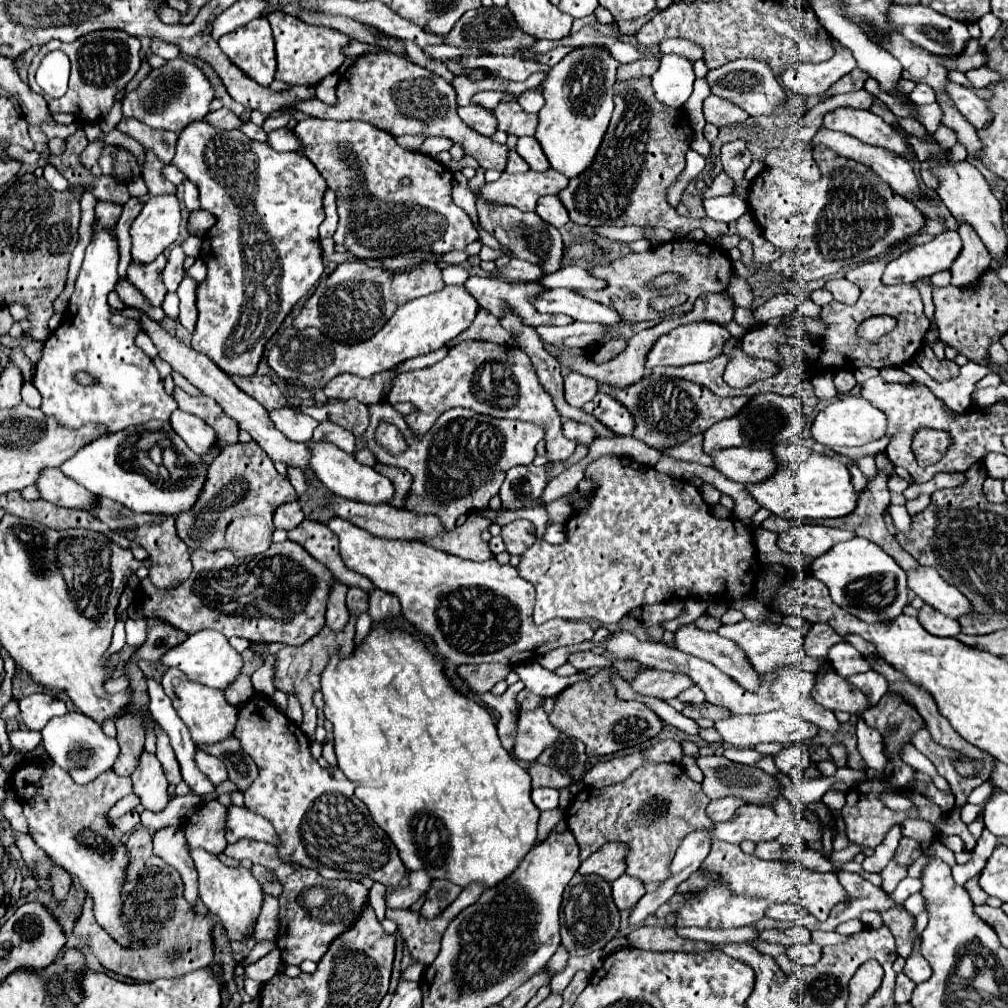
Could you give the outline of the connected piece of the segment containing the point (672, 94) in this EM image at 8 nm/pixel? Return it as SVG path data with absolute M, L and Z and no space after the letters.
M670 53L660 59L660 69L652 75L656 97L668 107L682 107L692 95L694 85L694 61L688 57Z

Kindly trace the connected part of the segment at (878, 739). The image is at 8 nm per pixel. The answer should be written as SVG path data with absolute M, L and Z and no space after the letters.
M858 717L858 725L856 725L856 733L858 733L858 749L862 753L862 757L866 759L866 765L878 773L884 773L886 769L886 755L882 753L884 751L884 745L882 745L882 735L868 727L864 723L862 717Z

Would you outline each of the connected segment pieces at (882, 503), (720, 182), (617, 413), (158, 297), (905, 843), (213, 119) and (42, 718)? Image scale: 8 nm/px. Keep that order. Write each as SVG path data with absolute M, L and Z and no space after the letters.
M876 471L876 475L874 475L872 479L868 479L868 485L866 485L862 497L858 499L858 507L856 507L856 511L854 511L852 515L848 515L848 517L840 517L840 519L824 519L824 521L818 519L818 523L826 525L826 527L840 527L840 529L852 531L852 533L858 535L858 537L866 537L866 539L870 539L872 543L880 545L890 557L894 557L894 561L896 561L904 571L908 571L908 569L912 569L918 561L916 561L910 553L906 553L906 551L900 547L900 543L896 541L896 537L890 535L888 529L886 529L884 515L886 515L886 509L888 509L888 505L890 505L890 491L888 491L888 487L886 487L886 481L888 481L888 473L884 473L884 471Z
M721 172L714 183L704 191L704 197L716 197L720 195L730 195L734 191L734 181L726 175L726 173Z
M598 391L596 397L582 407L582 411L596 417L602 425L606 425L616 435L632 435L634 421L628 409L624 409L624 405L620 405L616 399L608 397L602 391Z
M158 257L152 265L132 265L128 267L128 281L150 301L150 305L160 307L166 297L166 287L162 283L162 271L166 267L166 257Z
M902 837L900 845L898 845L898 851L896 851L896 855L894 855L894 861L900 863L900 865L904 865L904 867L908 867L908 865L912 865L920 855L922 855L920 843L916 843L914 839Z
M222 107L220 111L212 111L206 121L220 127L220 129L236 129L242 125L242 119L236 117L228 107Z
M34 693L20 699L20 715L30 731L40 731L52 717L68 713L66 703L46 693Z

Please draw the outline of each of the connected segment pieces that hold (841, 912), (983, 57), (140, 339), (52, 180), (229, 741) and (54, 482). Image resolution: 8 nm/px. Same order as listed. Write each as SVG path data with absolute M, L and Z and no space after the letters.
M838 871L838 881L852 897L852 901L848 901L848 905L836 905L836 909L832 909L832 915L828 915L828 919L824 923L816 921L816 917L810 917L810 915L804 919L796 919L794 923L802 925L808 931L814 931L814 929L834 931L842 921L858 919L864 911L870 911L870 909L872 911L888 911L892 907L900 907L892 901L892 897L888 893L882 891L882 887L874 887L860 873Z
M972 39L972 41L968 43L968 49L964 51L964 57L960 57L960 61L940 61L940 63L942 63L944 67L954 63L962 73L966 73L966 71L970 71L970 69L980 69L980 67L984 67L986 61L988 61L986 49L984 49L976 39Z
M140 331L140 333L136 333L136 337L134 337L134 343L148 355L148 357L152 357L152 359L156 359L158 357L158 349L154 347L154 343L152 343L152 339L144 333L144 331Z
M46 164L44 167L43 177L56 191L62 192L68 189L68 181L50 164Z
M234 735L212 745L198 745L198 749L222 759L228 769L230 781L236 783L240 791L248 789L248 785L252 785L252 781L258 777L256 763L252 761L252 757L248 757L248 753L244 753L244 749L240 747L240 741Z
M46 469L44 473L40 473L40 481L36 483L36 487L40 489L42 499L46 499L58 507L90 511L98 503L98 497L94 493L84 489L74 479L66 477L60 469Z

